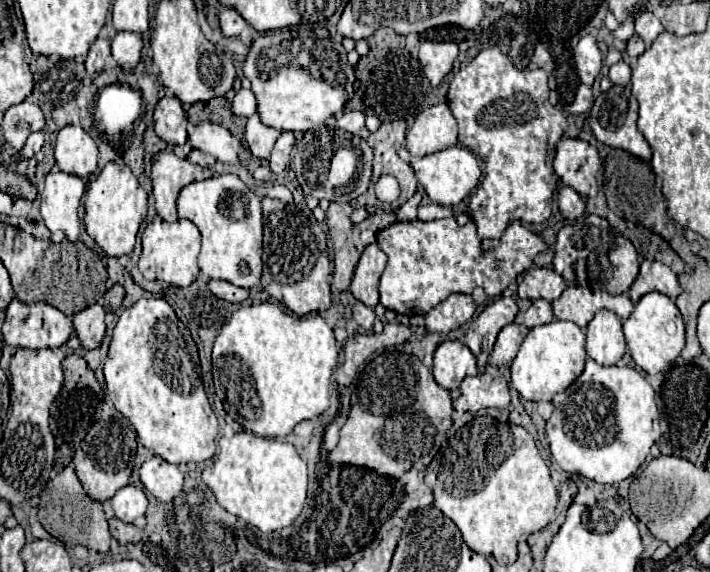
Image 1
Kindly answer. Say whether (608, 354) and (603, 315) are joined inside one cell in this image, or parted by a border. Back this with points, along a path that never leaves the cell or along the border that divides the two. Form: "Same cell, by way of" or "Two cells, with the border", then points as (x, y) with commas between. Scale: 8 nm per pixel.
Same cell, by way of (609, 349)

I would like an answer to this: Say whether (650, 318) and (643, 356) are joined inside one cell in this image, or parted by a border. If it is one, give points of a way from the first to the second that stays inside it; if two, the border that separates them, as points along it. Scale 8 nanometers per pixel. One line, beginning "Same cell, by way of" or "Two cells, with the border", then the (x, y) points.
Same cell, by way of (644, 338)

